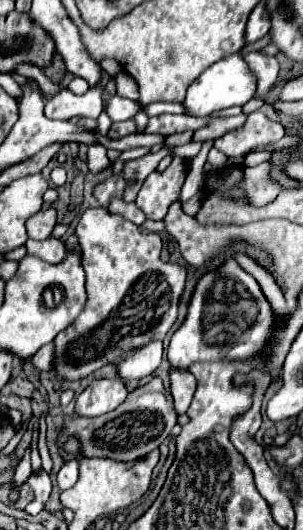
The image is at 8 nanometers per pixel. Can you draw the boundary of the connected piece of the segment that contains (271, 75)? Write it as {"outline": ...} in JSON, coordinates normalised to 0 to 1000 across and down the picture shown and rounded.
{"outline":[[[825,98],[805,113],[845,147],[845,181],[878,177],[917,147],[917,113],[904,106],[865,106],[858,98]]]}

